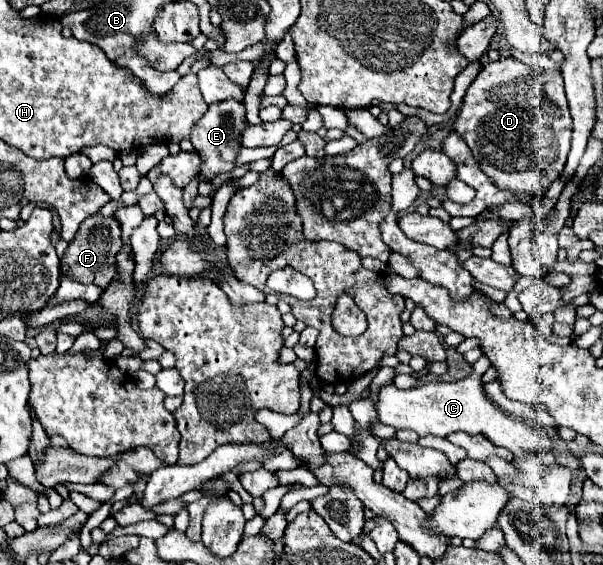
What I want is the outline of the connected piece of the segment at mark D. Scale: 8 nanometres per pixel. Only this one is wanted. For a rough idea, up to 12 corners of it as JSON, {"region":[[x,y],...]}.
{"region":[[489,62],[453,130],[499,188],[545,192],[569,154],[561,72]]}

